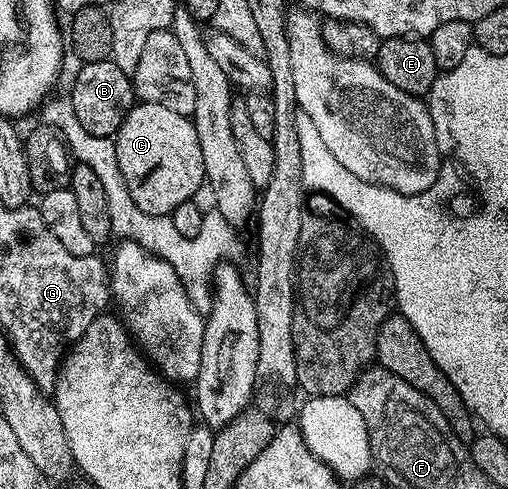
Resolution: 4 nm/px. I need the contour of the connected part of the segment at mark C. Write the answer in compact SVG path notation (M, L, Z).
M134 103L132 110L123 118L123 126L119 126L115 137L117 145L117 161L123 174L123 182L127 182L127 194L131 194L131 202L143 210L143 214L152 216L170 216L183 202L194 199L201 184L206 183L203 166L203 150L199 150L199 134L195 134L192 119L184 112L167 110L167 106Z

